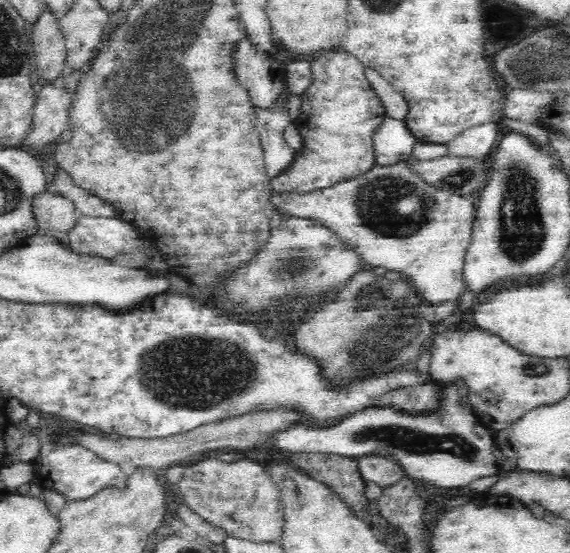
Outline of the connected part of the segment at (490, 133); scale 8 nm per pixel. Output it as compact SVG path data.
M483 122L470 129L465 129L447 143L447 150L450 156L456 157L485 157L494 152L494 143L498 139L497 124Z

